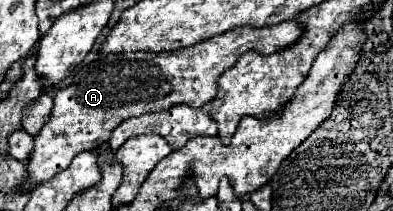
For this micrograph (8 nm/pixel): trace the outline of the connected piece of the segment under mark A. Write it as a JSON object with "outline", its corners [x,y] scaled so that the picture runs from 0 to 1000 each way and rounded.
{"outline":[[[735,95],[705,123],[583,142],[440,256],[277,256],[267,265],[267,284],[247,275],[242,294],[196,322],[186,351],[186,398],[140,445],[135,540],[109,597],[104,635],[89,645],[89,711],[69,777],[74,844],[59,900],[74,910],[99,863],[135,844],[145,815],[165,806],[196,730],[216,711],[247,711],[277,664],[277,635],[323,559],[374,531],[415,531],[450,493],[476,493],[486,512],[522,502],[552,445],[557,360],[583,332],[613,256],[654,237],[659,256],[684,265],[735,227],[735,209],[751,209],[766,161],[766,114],[756,95]]]}

